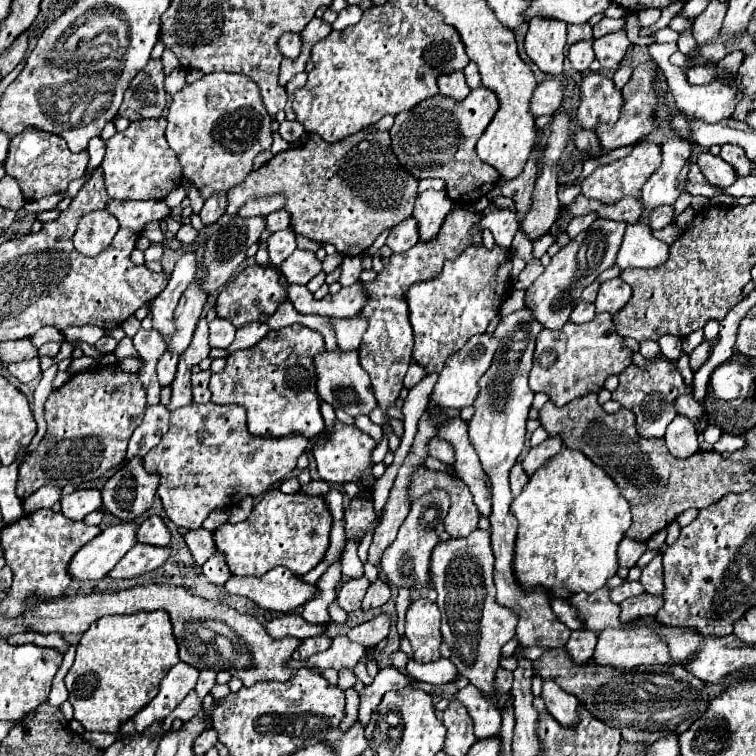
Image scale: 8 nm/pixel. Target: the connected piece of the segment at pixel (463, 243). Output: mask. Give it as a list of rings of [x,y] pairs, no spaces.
[[[467,205],[451,211],[437,233],[437,239],[429,243],[417,243],[407,253],[393,253],[389,263],[383,267],[381,273],[373,281],[361,283],[363,293],[367,295],[365,307],[359,311],[359,317],[367,319],[367,331],[363,333],[359,345],[359,365],[371,377],[371,389],[375,393],[377,403],[383,411],[389,409],[399,397],[403,389],[403,377],[411,363],[413,353],[413,331],[409,329],[409,305],[407,305],[407,289],[419,281],[431,281],[443,271],[445,261],[455,261],[467,247],[481,245],[481,217],[471,213]]]

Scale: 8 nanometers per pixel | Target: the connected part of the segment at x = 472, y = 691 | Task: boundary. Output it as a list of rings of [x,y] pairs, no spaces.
[[[467,685],[465,689],[461,689],[459,693],[450,695],[444,692],[429,693],[431,696],[441,696],[444,699],[459,699],[467,711],[469,717],[473,719],[473,733],[477,739],[489,739],[489,737],[497,737],[499,727],[501,727],[501,713],[497,711],[497,707],[493,707],[493,703],[489,703],[487,699],[481,699],[481,691],[477,691],[477,687]]]

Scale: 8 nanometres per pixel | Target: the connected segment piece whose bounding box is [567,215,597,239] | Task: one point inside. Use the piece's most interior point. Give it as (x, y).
(578, 224)

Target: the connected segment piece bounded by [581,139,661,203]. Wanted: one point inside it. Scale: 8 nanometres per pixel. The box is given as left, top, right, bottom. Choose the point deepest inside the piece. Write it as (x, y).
(609, 183)

